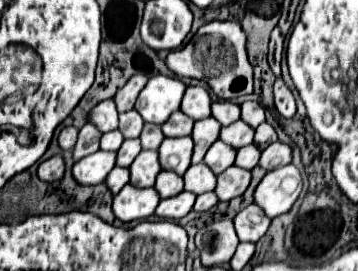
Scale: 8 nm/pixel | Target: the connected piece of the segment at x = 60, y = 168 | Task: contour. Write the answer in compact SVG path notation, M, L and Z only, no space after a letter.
M52 156L38 166L38 178L44 182L54 182L64 176L64 160L62 156Z

